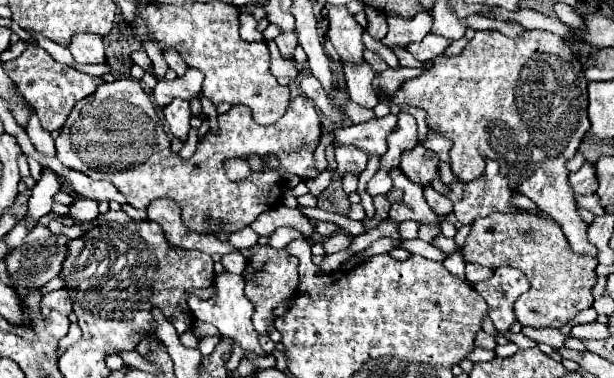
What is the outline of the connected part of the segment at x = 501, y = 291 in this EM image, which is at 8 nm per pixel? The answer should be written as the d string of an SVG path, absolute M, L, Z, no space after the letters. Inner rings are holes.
M508 265L496 267L494 275L488 281L474 283L474 289L488 303L488 313L498 333L508 333L516 323L512 305L524 291L528 291L528 287L530 281L518 269L512 269Z

